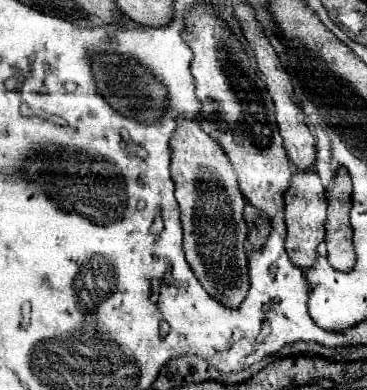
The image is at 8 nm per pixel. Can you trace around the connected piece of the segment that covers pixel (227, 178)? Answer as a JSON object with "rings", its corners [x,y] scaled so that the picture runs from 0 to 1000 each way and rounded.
{"rings":[[[501,303],[485,308],[485,328],[469,354],[469,451],[501,579],[507,672],[589,774],[621,790],[654,790],[681,738],[676,667],[665,646],[676,605],[665,503],[649,482],[643,441],[621,400],[599,369],[545,328],[540,313]]]}

